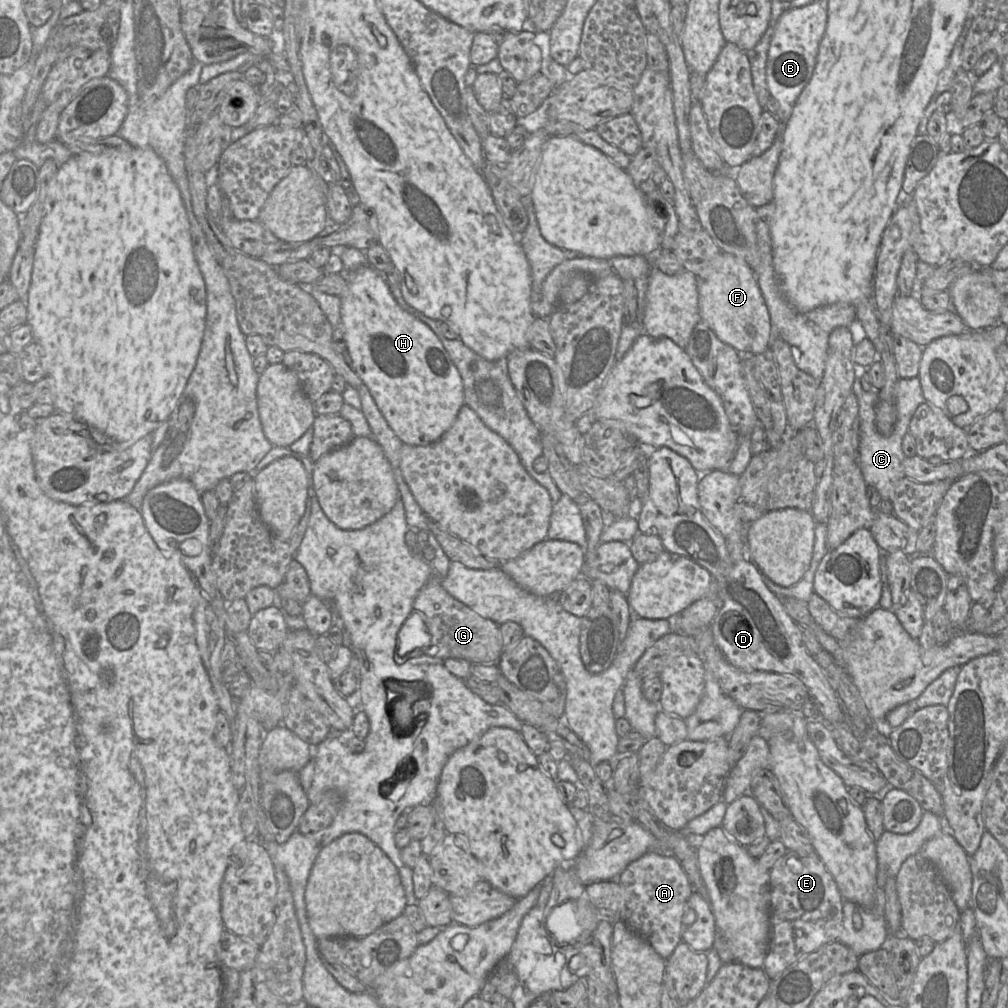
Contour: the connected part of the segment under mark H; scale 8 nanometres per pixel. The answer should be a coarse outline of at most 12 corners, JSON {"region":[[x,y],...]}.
{"region":[[371,265],[344,273],[352,368],[403,444],[464,405],[436,334]]}

